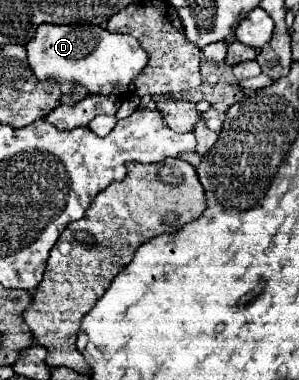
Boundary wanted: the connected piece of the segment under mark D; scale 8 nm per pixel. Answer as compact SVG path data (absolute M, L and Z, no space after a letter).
M41 24L27 44L27 60L39 80L57 78L63 92L71 94L75 84L83 84L89 94L113 94L127 98L131 78L147 64L147 54L133 36L111 34L99 26L53 26Z

